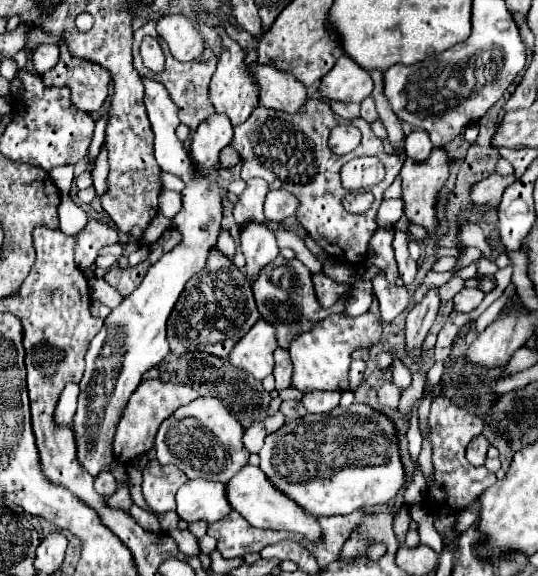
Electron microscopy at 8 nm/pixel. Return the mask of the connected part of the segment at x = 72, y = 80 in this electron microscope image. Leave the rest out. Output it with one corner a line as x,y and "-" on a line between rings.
59,41
59,63
41,75
47,87
69,87
71,103
79,111
95,113
109,95
111,73
95,61
75,57
65,41

